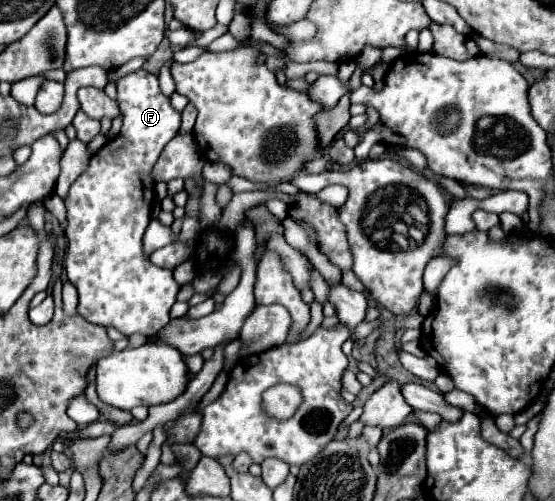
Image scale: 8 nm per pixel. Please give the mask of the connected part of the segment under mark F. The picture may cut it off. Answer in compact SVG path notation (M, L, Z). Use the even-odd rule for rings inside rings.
M138 69L118 83L118 103L124 113L124 123L116 139L110 139L98 149L86 167L86 171L72 183L66 203L68 219L68 253L66 253L66 275L78 289L78 313L96 325L112 325L124 335L140 333L144 337L156 335L168 325L168 311L176 301L178 283L170 269L156 267L148 261L142 251L142 235L150 223L150 211L154 205L154 179L152 167L158 161L162 149L180 129L180 113L172 107L170 99L162 95L158 87L158 75Z

